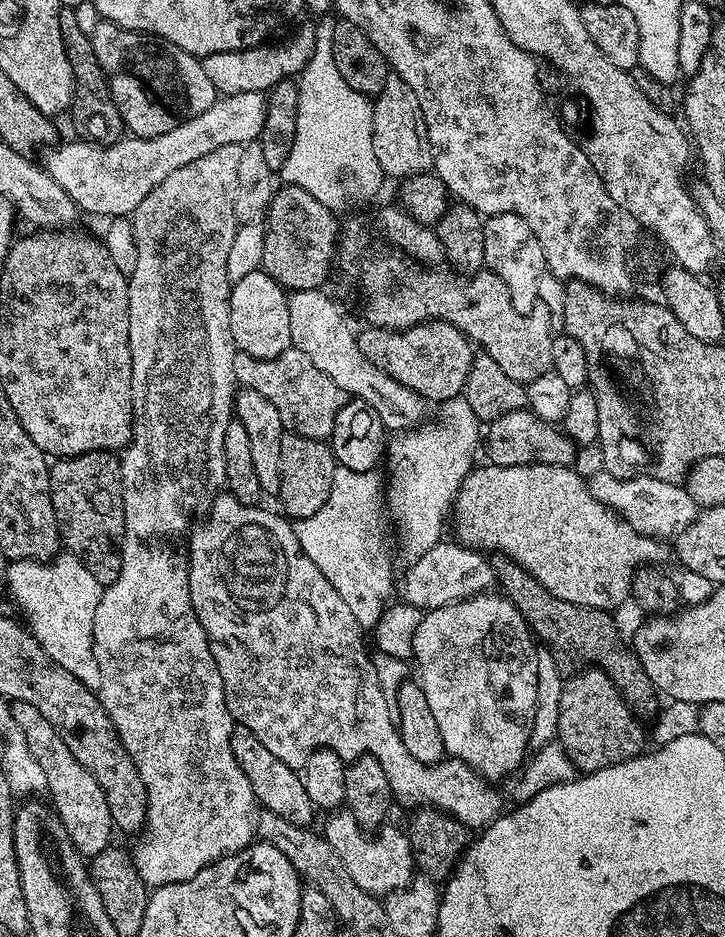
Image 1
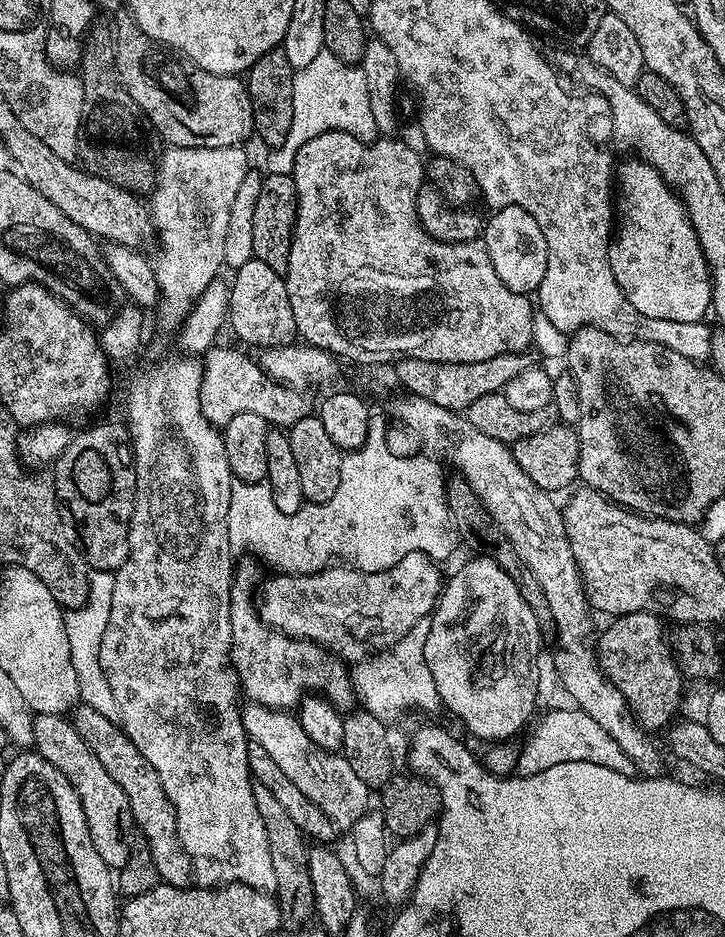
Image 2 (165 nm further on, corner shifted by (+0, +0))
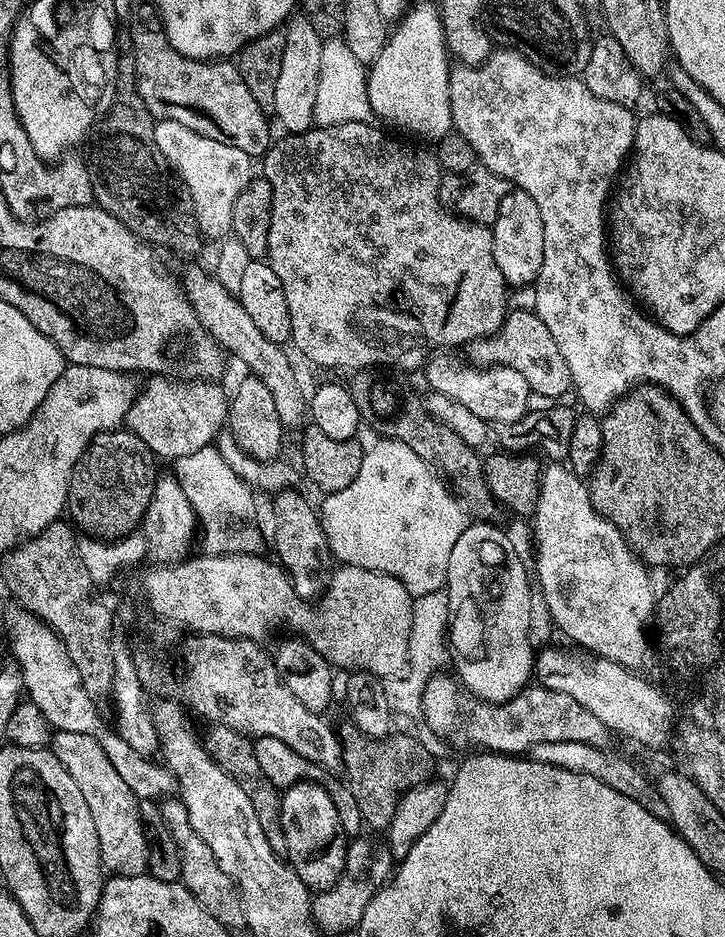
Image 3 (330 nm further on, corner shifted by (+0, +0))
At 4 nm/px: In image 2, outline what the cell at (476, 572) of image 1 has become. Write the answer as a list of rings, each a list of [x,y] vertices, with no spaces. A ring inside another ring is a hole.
[[[420,552],[414,554],[406,554],[406,558],[402,558],[394,566],[390,566],[381,572],[360,572],[357,568],[351,566],[329,566],[321,568],[318,572],[311,572],[305,576],[297,576],[295,574],[276,574],[273,580],[268,580],[264,585],[258,588],[258,611],[262,623],[271,626],[275,632],[281,632],[287,636],[292,636],[295,640],[312,640],[316,644],[321,644],[323,648],[329,649],[336,653],[341,660],[345,662],[359,662],[367,660],[369,656],[375,656],[389,648],[401,640],[417,622],[425,618],[431,617],[442,591],[442,579],[440,580],[441,565],[435,560],[431,560],[429,556],[424,556]]]

